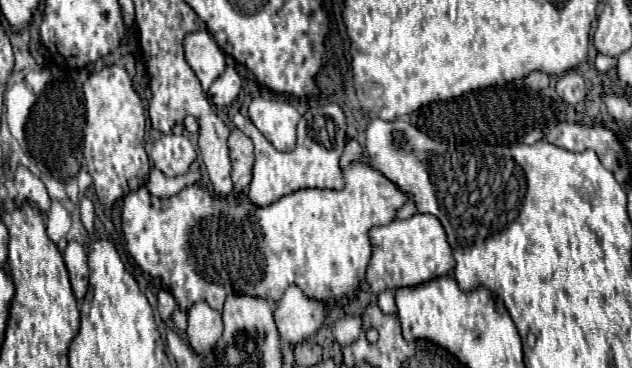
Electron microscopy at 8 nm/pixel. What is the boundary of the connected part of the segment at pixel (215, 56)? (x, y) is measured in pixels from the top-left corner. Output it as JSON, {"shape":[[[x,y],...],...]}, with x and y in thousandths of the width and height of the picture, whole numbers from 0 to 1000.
{"shape":[[[328,82],[299,87],[290,109],[293,130],[293,163],[312,201],[321,245],[328,250],[337,217],[353,196],[356,185],[356,147],[337,109],[337,98]]]}

